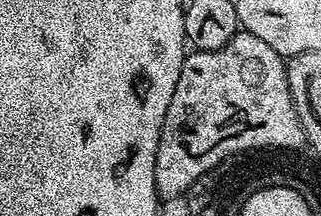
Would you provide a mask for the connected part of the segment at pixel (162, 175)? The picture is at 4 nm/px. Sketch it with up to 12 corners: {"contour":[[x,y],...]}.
{"contour":[[240,31],[181,63],[160,198],[303,132],[284,58]]}

